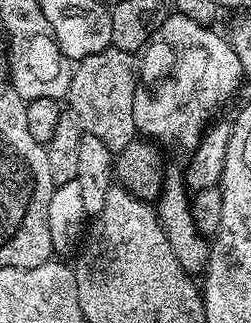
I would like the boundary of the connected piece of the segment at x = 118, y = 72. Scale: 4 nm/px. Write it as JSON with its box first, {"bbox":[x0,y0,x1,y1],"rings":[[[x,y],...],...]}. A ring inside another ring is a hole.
{"bbox":[67,46,139,152],"rings":[[[115,46],[108,47],[103,53],[95,53],[91,57],[80,60],[73,68],[71,85],[67,96],[68,110],[73,114],[82,132],[91,137],[99,137],[103,145],[113,152],[127,149],[133,139],[138,138],[139,132],[135,125],[135,93],[139,82],[139,63],[130,52],[120,51]]]}

